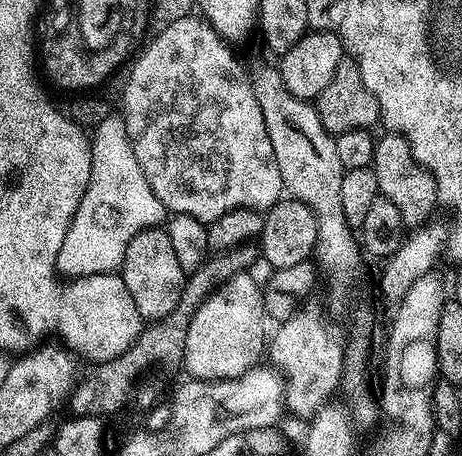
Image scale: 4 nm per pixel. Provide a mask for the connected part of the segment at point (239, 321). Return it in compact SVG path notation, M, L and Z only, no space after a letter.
M252 274L233 275L211 292L191 317L183 367L194 379L234 379L258 366L267 351L265 296Z

